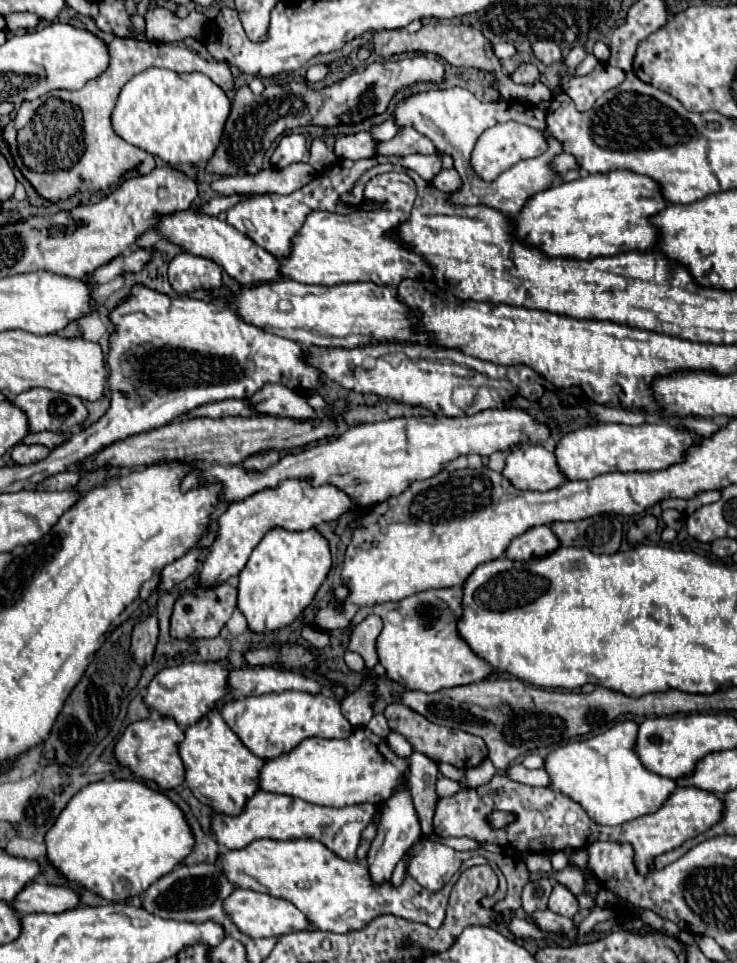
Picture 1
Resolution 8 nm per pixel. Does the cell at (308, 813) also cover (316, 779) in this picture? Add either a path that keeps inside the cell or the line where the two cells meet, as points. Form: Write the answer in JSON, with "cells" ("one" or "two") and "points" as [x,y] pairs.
{"cells":"two","points":[[259,789],[264,792],[271,792],[272,794],[295,796],[312,804],[334,808],[355,806],[356,804],[363,803],[377,805]]}

